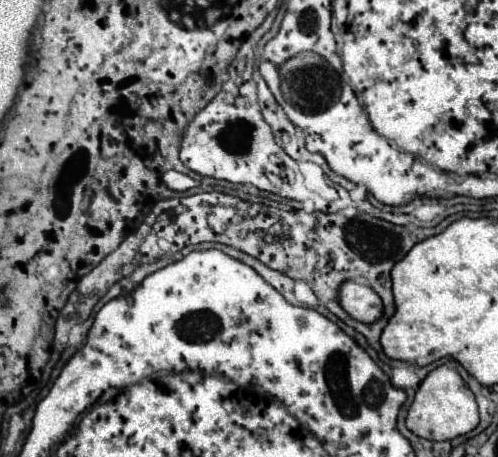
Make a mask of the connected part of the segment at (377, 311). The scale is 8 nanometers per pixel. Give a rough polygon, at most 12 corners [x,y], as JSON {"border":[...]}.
{"border":[[356,281],[340,289],[340,305],[362,323],[382,317],[378,293]]}

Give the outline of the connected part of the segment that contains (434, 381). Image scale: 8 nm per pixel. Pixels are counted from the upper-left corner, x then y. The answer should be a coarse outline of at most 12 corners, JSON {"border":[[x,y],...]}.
{"border":[[440,365],[420,383],[406,427],[430,441],[478,425],[474,393]]}

